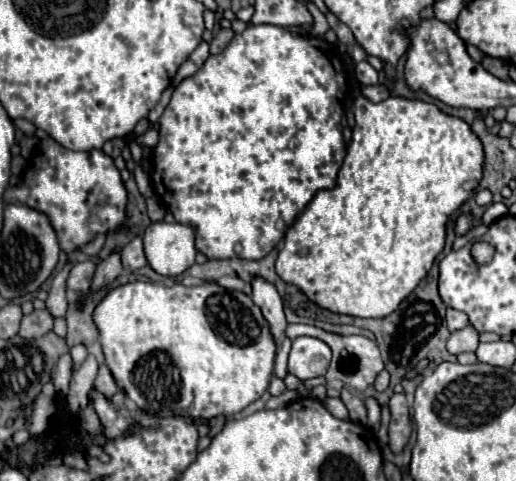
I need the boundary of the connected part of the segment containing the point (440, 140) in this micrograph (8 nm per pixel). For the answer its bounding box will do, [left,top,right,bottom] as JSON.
[276,96,482,318]

